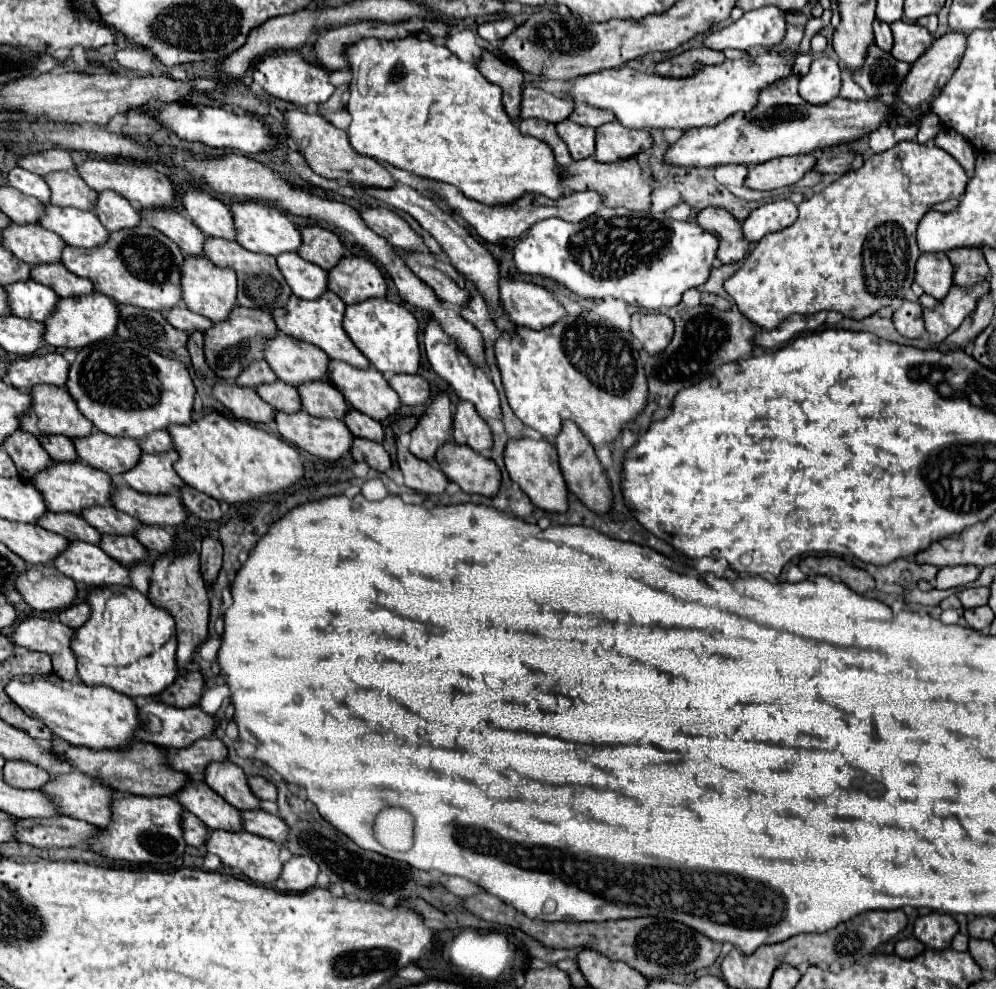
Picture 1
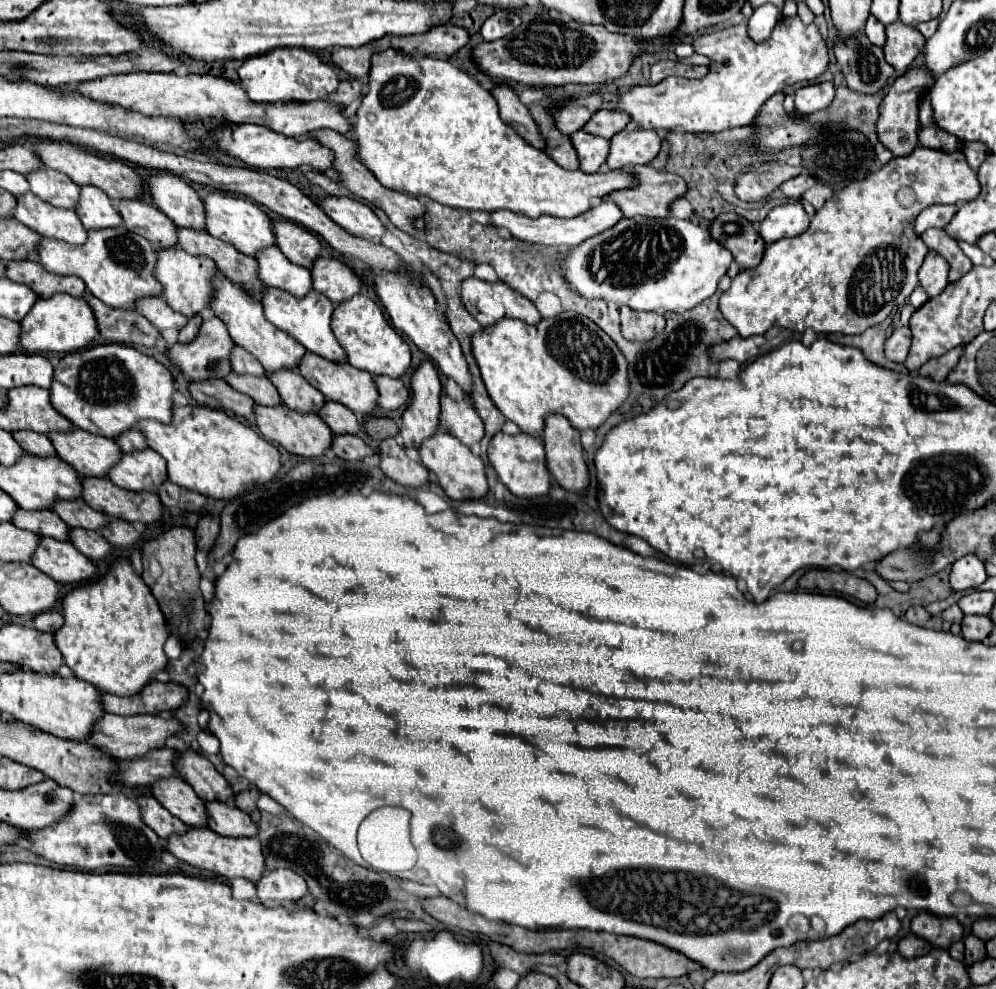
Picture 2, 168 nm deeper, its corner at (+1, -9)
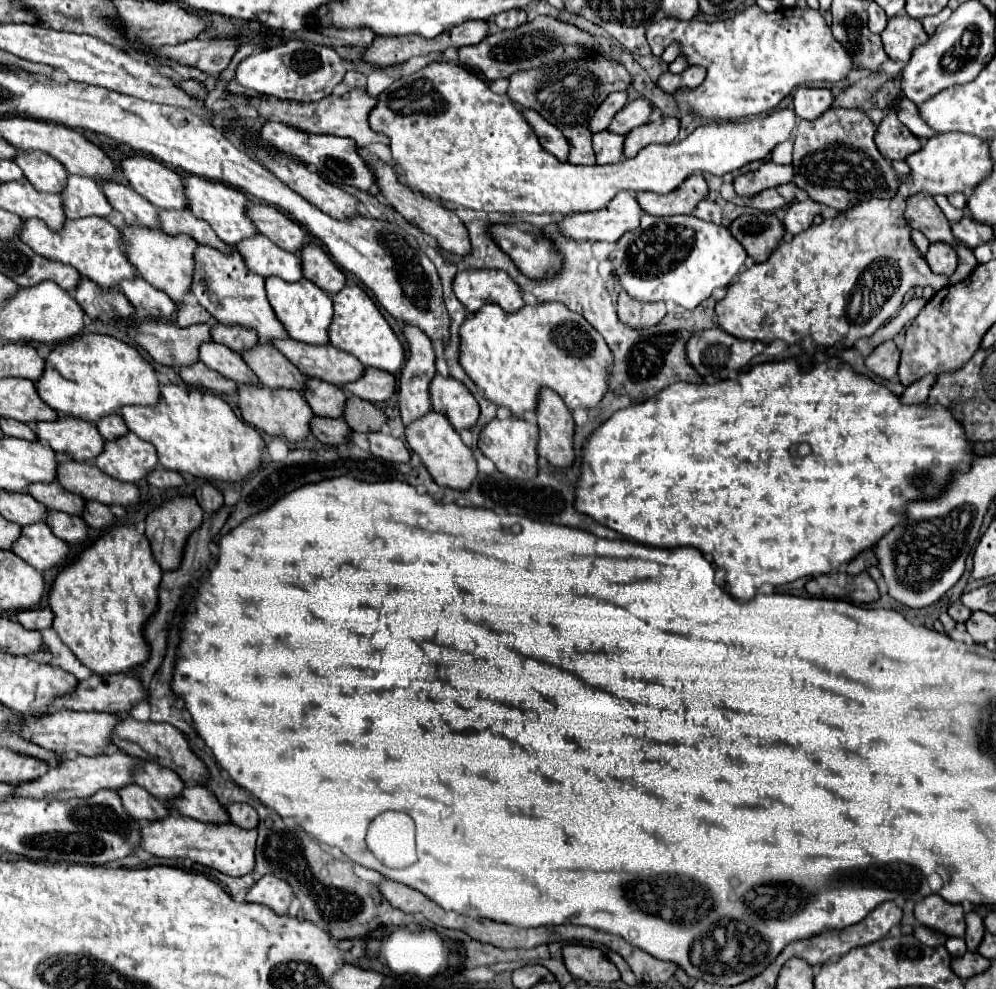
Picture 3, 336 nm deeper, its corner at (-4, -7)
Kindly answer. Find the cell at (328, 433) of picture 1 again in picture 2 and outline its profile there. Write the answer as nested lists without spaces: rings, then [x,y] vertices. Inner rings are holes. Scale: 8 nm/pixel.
[[[256,405],[254,407],[256,413],[256,423],[260,433],[276,445],[282,445],[286,451],[294,453],[294,455],[302,455],[302,457],[320,457],[330,449],[330,441],[334,441],[334,433],[330,433],[330,427],[322,421],[322,417],[318,415],[302,415],[296,413],[292,409],[288,409],[286,405],[280,407],[262,407]]]

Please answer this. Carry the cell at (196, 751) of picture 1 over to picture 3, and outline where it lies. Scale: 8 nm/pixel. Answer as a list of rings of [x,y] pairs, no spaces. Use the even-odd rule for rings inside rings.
[[[115,751],[113,755],[97,755],[97,757],[75,757],[63,759],[56,767],[49,766],[49,771],[31,783],[21,783],[15,787],[17,797],[35,797],[35,799],[73,799],[73,797],[91,797],[99,789],[121,789],[133,783],[131,771],[135,769],[135,757]]]

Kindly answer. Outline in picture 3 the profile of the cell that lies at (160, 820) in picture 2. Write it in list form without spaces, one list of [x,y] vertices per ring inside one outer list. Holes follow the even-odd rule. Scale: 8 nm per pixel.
[[[135,783],[117,789],[117,793],[121,795],[125,811],[131,813],[137,821],[157,821],[169,815],[169,809],[159,799]]]

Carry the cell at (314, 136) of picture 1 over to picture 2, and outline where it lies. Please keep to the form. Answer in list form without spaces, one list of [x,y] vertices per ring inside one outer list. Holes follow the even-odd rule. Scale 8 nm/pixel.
[[[332,129],[314,131],[314,133],[308,133],[308,137],[310,137],[310,139],[316,139],[318,143],[322,143],[322,145],[326,145],[328,149],[334,151],[334,165],[332,165],[332,167],[336,169],[336,173],[338,173],[338,183],[340,183],[342,187],[346,187],[352,195],[356,195],[356,197],[360,197],[360,199],[366,199],[366,201],[372,203],[374,207],[382,209],[398,229],[402,229],[402,231],[406,231],[406,233],[412,233],[412,235],[416,233],[416,229],[414,229],[414,225],[412,225],[410,221],[422,217],[422,215],[424,215],[424,207],[418,203],[416,197],[410,197],[410,195],[406,195],[406,193],[394,193],[394,189],[386,189],[386,187],[370,173],[370,169],[366,169],[360,161],[356,161],[356,157],[354,157],[354,155],[356,155],[354,141],[346,139],[344,135],[332,131]]]

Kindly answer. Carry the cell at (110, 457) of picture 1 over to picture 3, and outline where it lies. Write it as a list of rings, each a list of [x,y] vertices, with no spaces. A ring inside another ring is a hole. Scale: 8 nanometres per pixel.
[[[83,419],[39,421],[33,427],[37,439],[49,445],[57,455],[67,455],[73,461],[93,461],[103,451],[103,437],[93,423]]]

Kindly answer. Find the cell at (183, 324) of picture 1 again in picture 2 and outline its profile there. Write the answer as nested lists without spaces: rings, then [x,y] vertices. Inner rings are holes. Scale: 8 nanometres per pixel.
[[[146,297],[142,301],[138,301],[138,311],[158,329],[182,329],[186,325],[186,317],[174,309],[170,309],[170,305],[166,305],[166,301],[162,297]]]

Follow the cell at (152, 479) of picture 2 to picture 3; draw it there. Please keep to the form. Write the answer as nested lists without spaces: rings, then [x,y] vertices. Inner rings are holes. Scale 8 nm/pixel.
[[[131,431],[119,439],[105,441],[101,455],[95,457],[95,467],[113,479],[137,483],[145,479],[157,465],[157,453],[151,443],[143,443]]]

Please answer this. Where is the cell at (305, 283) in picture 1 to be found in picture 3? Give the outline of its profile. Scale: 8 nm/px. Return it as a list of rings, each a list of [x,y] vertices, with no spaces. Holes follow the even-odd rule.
[[[261,233],[253,235],[251,239],[243,239],[243,243],[235,245],[235,249],[239,249],[243,255],[247,267],[261,277],[277,275],[285,281],[299,281],[303,277],[301,261],[297,255],[283,251]]]

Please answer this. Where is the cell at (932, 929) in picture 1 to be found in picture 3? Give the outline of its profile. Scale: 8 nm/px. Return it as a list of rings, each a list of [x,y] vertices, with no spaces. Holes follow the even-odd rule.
[[[929,895],[915,905],[915,919],[931,929],[937,929],[949,937],[965,935],[965,913],[961,905],[951,905],[939,895]]]

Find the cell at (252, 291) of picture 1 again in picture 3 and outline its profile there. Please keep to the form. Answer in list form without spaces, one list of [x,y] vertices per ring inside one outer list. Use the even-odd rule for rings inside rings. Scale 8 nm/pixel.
[[[161,209],[159,223],[161,229],[169,235],[187,233],[201,245],[209,245],[219,251],[231,251],[231,247],[225,247],[225,243],[211,231],[209,223],[197,219],[189,209]]]

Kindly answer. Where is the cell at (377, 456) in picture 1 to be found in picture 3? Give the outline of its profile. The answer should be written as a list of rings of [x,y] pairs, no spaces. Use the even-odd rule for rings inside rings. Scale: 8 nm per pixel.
[[[313,417],[309,423],[309,429],[325,445],[343,445],[349,435],[349,427],[347,423],[343,423],[343,419]]]

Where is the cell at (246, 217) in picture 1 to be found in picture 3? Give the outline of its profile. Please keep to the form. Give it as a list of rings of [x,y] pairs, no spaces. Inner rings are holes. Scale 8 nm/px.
[[[195,175],[183,177],[183,185],[185,185],[185,195],[191,205],[193,215],[207,221],[213,227],[213,231],[217,233],[217,237],[221,241],[225,241],[227,245],[237,245],[241,239],[253,237],[257,233],[255,225],[245,215],[249,201],[245,199],[245,195],[239,189],[229,187],[225,183],[219,183],[219,181],[207,181],[207,179],[195,177]]]

